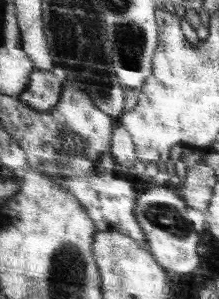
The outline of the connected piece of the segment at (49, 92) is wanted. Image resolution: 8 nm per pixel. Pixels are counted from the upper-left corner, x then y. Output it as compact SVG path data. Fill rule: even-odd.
M37 68L28 89L19 98L38 111L51 112L61 103L65 86L52 71Z

